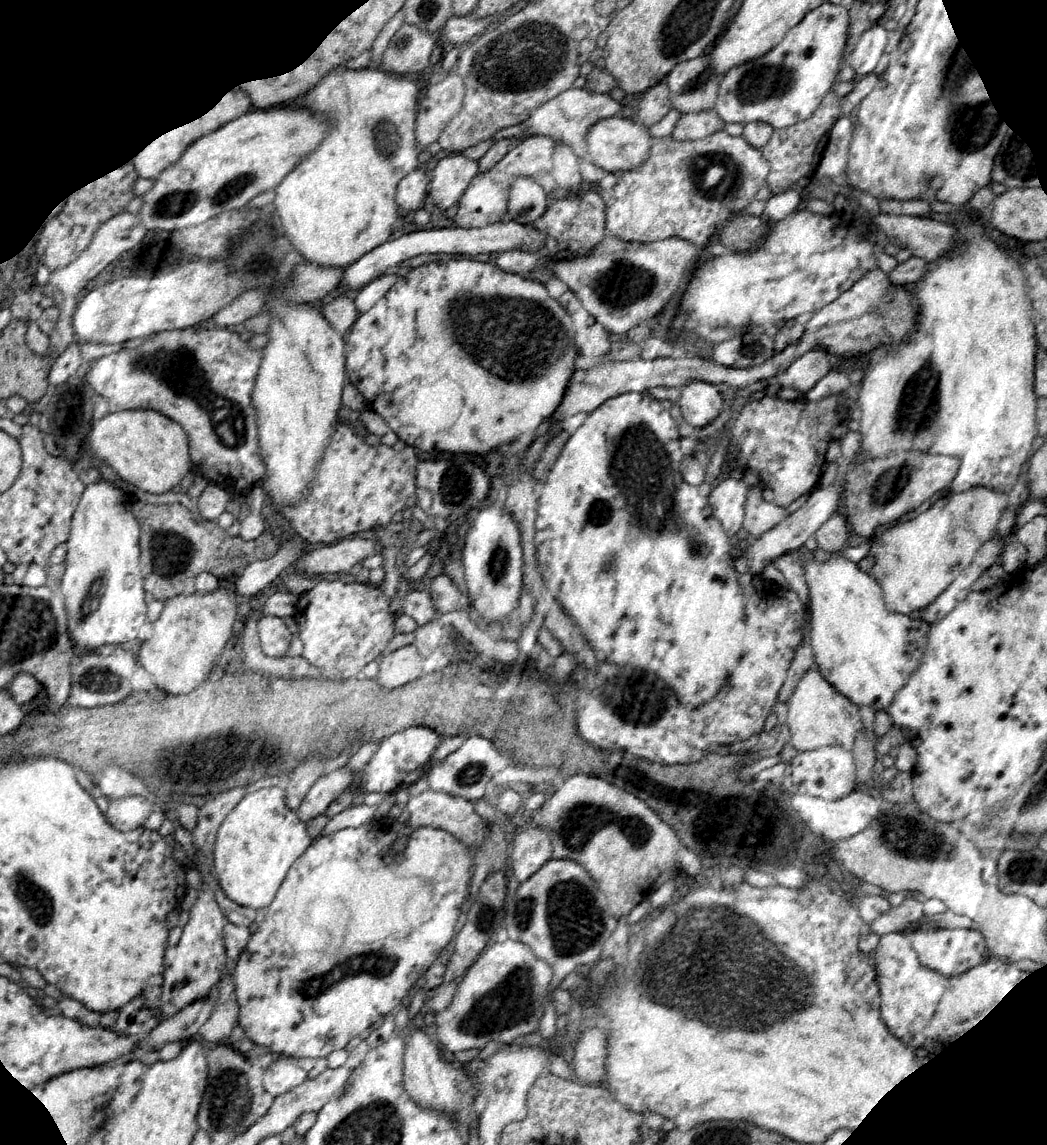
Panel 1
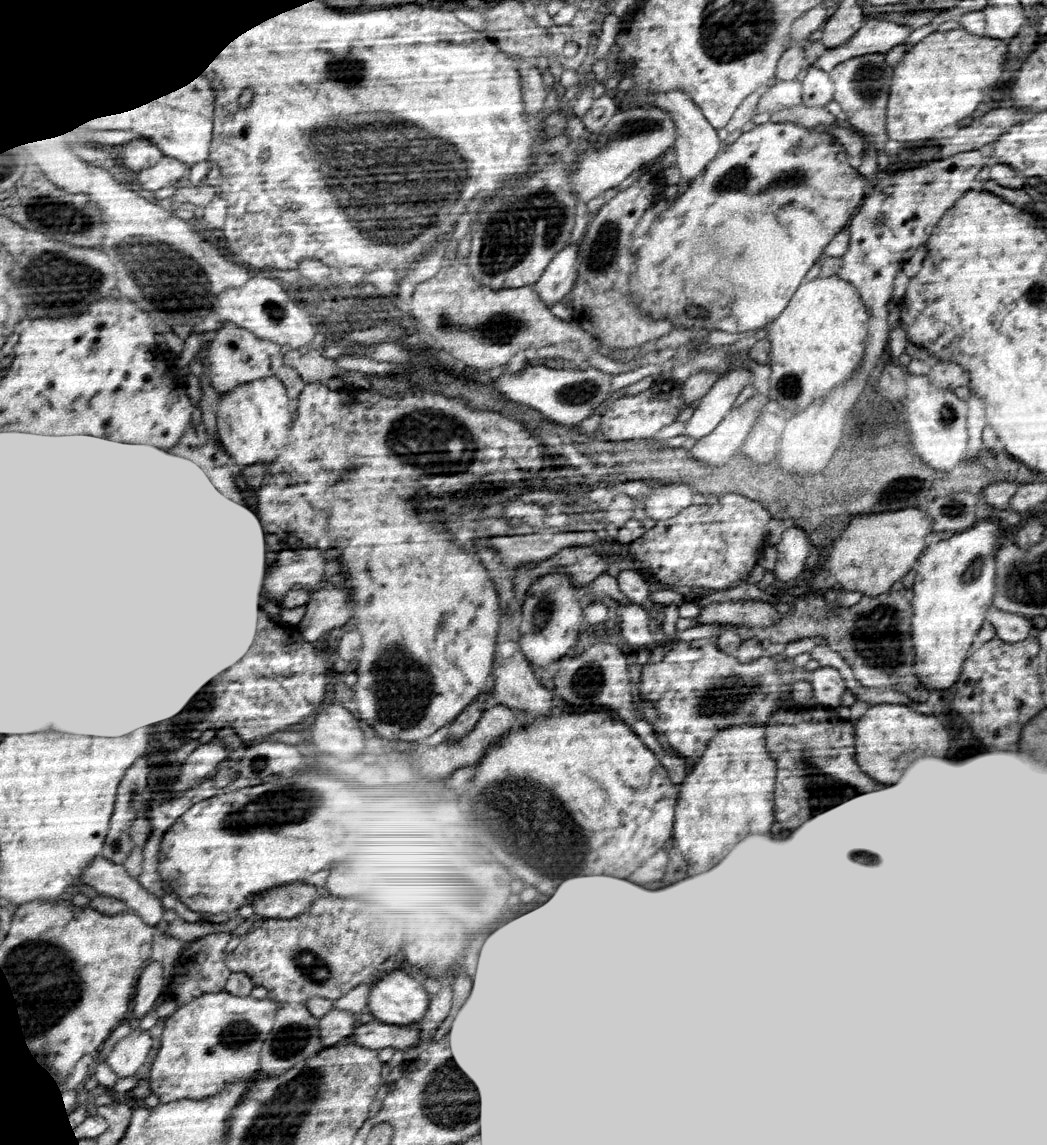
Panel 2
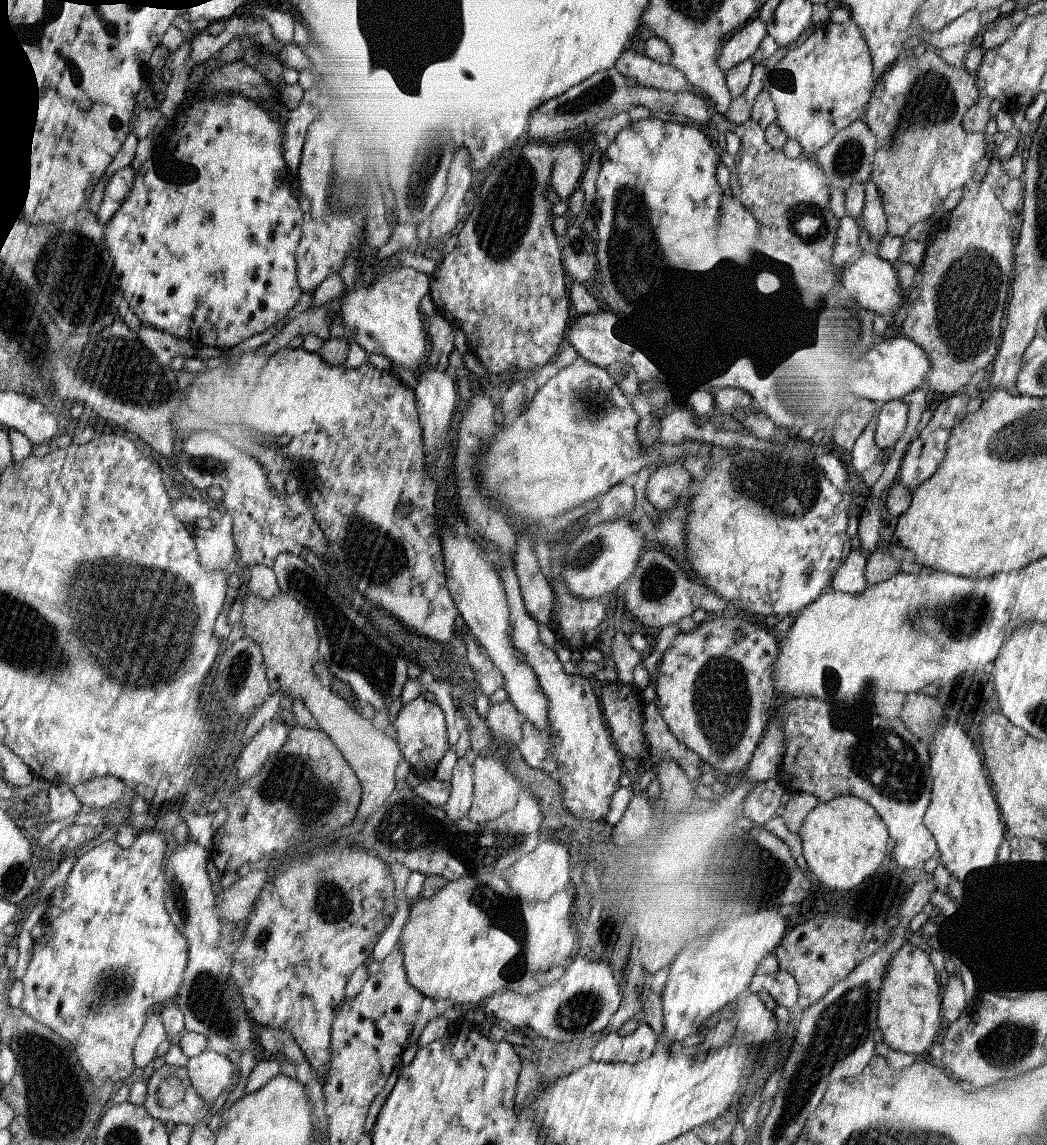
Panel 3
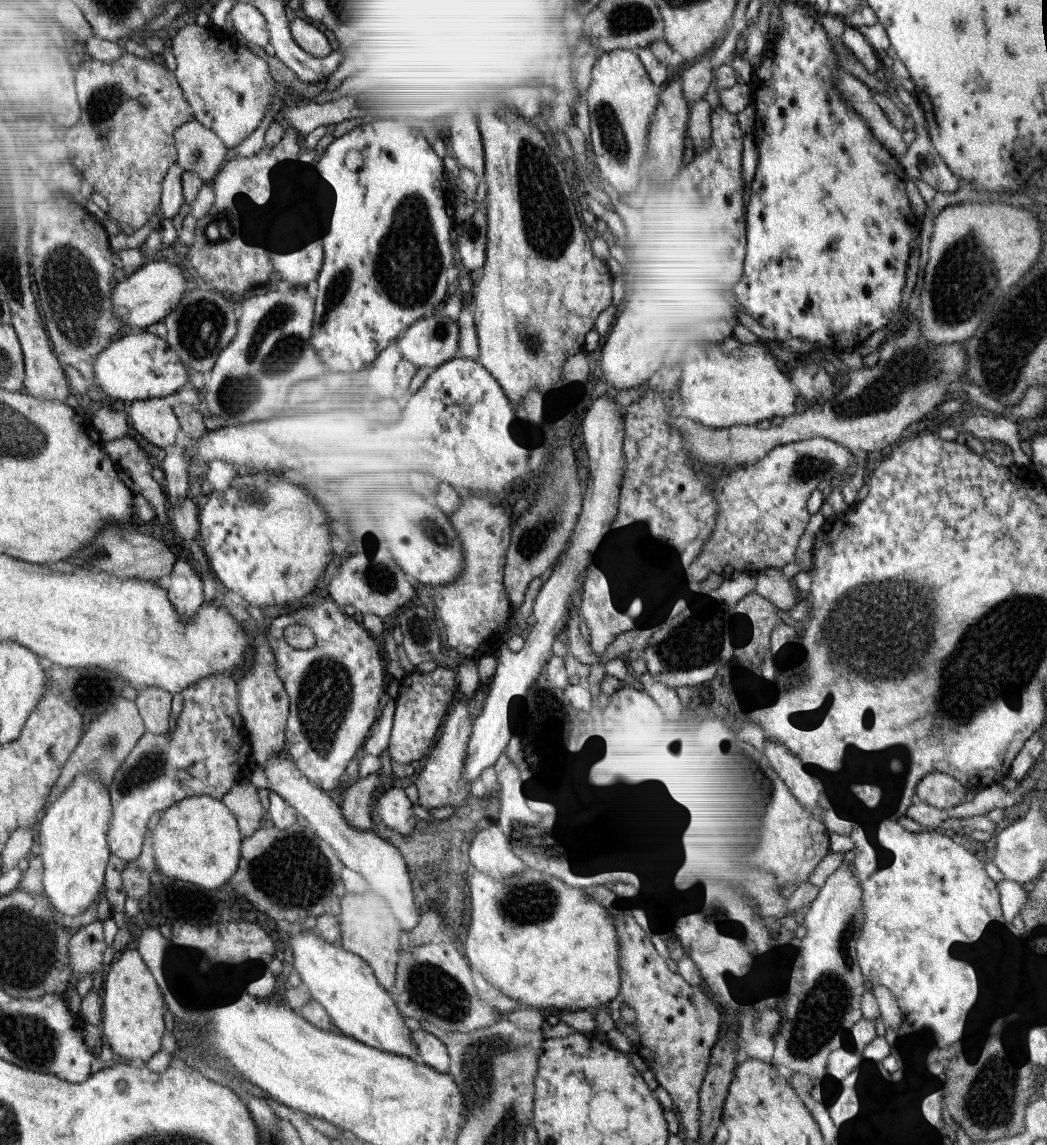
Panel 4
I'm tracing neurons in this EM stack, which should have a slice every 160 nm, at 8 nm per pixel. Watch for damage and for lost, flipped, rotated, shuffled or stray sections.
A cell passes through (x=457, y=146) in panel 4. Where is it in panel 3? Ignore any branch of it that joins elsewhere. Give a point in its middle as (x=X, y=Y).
(x=568, y=169)

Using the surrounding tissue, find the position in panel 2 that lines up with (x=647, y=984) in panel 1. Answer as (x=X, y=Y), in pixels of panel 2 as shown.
(x=446, y=150)

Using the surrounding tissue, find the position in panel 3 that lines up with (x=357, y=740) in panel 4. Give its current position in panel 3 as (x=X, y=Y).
(x=689, y=740)

